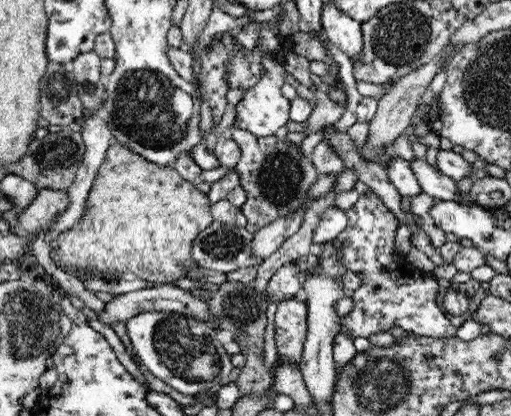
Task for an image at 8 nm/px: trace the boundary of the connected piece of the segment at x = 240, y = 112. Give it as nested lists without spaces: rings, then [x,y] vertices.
[[[270,53],[262,54],[262,66],[265,70],[263,77],[256,86],[246,90],[244,98],[236,105],[237,119],[234,123],[240,128],[258,137],[267,137],[276,134],[278,128],[282,128],[290,121],[291,102],[284,98],[281,88],[284,84],[284,67]]]

